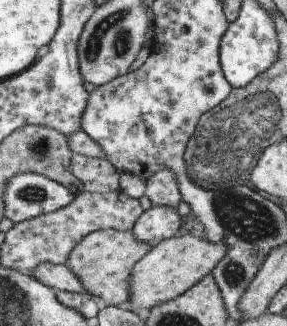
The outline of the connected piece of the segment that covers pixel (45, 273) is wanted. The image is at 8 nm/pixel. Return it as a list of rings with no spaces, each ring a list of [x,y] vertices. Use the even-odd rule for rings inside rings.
[[[53,263],[37,265],[36,269],[33,269],[28,275],[54,291],[81,293],[88,298],[88,293],[82,288],[79,279],[65,265],[54,265]]]

